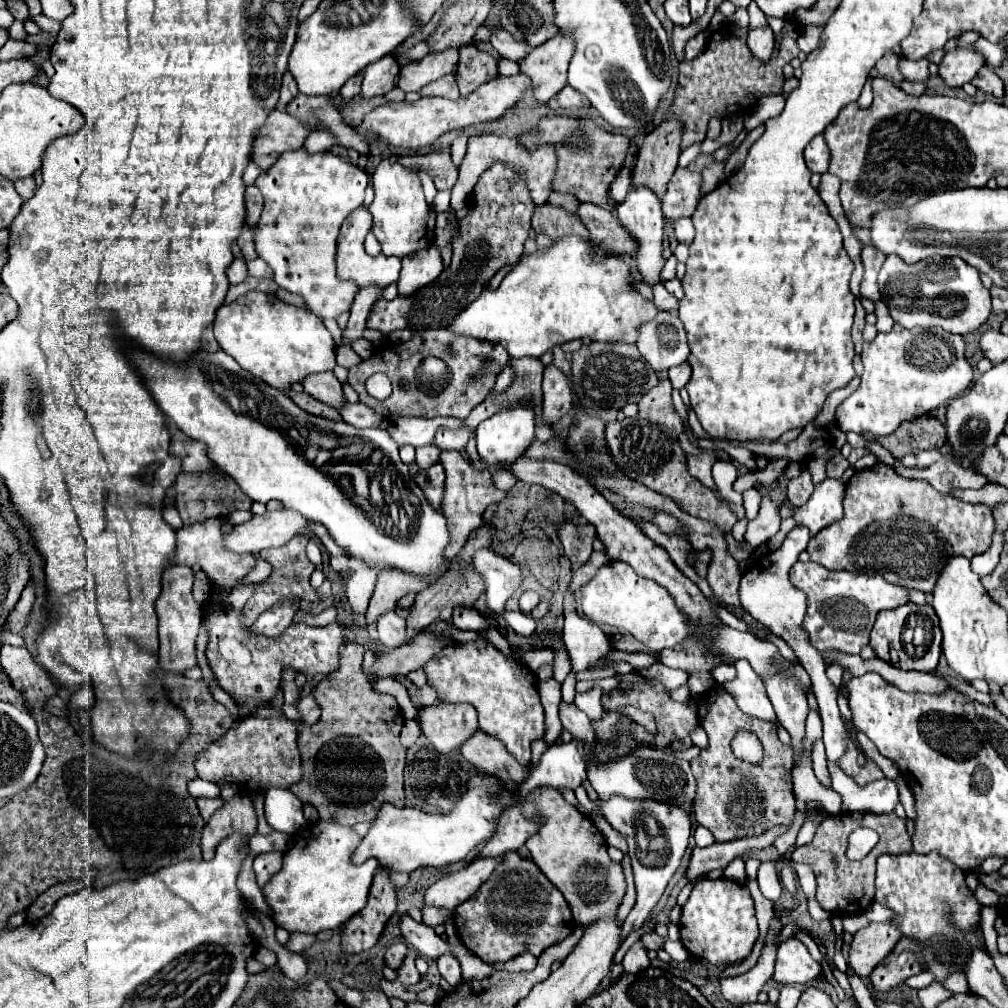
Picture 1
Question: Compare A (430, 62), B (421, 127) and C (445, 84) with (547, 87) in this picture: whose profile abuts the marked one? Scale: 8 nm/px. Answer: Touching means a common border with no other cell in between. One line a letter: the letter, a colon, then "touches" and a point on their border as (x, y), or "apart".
A: apart
B: touches (528, 77)
C: apart

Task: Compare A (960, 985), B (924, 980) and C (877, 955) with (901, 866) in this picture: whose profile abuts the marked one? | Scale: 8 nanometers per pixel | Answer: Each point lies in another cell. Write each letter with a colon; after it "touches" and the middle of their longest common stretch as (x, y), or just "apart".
A: touches (952, 973)
B: touches (931, 973)
C: touches (897, 928)

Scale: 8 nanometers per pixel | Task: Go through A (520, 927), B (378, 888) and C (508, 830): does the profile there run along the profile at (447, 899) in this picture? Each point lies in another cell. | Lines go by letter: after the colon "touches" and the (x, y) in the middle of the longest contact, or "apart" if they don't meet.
A: touches (479, 887)
B: apart
C: touches (489, 857)

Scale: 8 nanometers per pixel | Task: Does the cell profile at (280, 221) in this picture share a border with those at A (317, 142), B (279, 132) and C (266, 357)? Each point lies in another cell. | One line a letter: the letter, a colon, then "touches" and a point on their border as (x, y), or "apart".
A: touches (316, 152)
B: touches (280, 156)
C: touches (314, 313)

